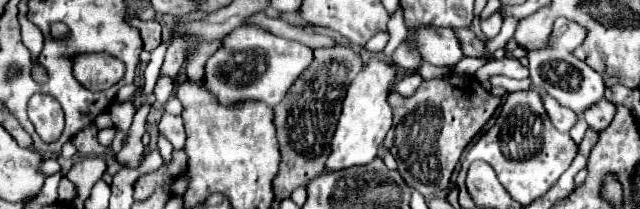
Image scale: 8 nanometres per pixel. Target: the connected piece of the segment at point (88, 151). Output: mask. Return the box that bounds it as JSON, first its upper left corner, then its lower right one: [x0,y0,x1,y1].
[72,125,110,157]

